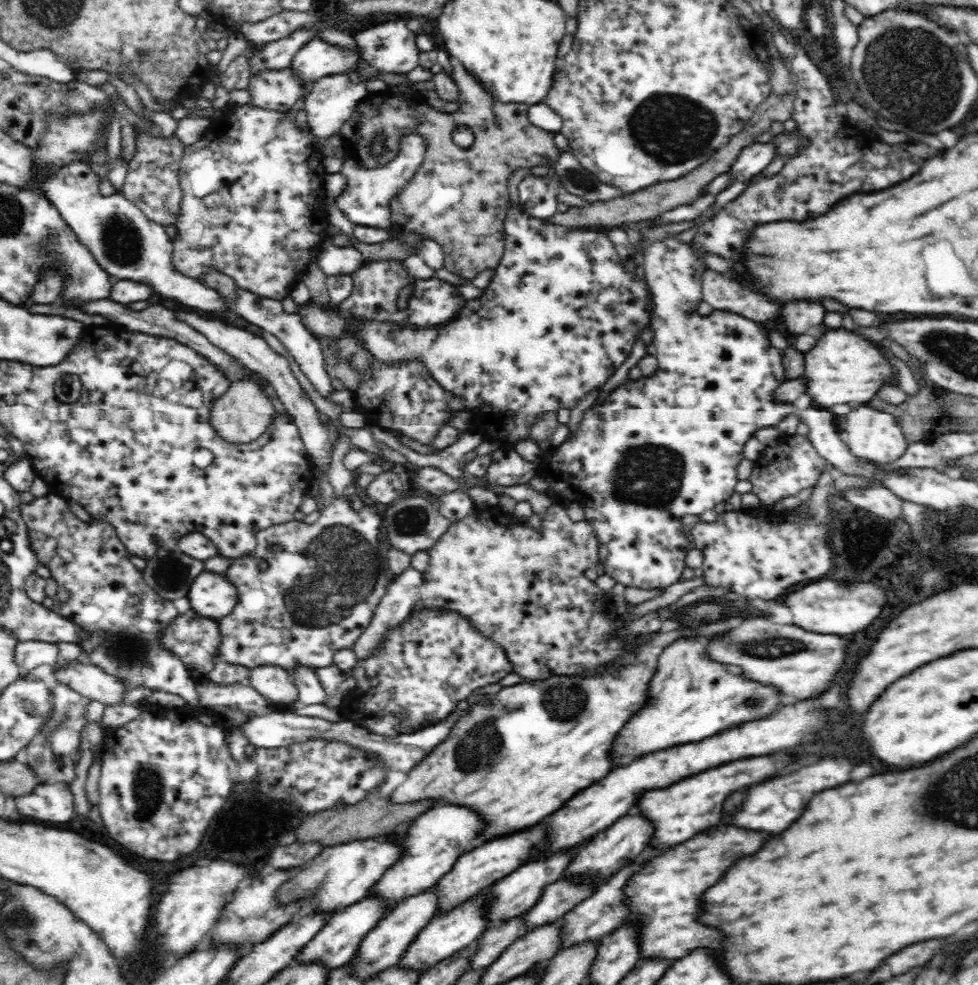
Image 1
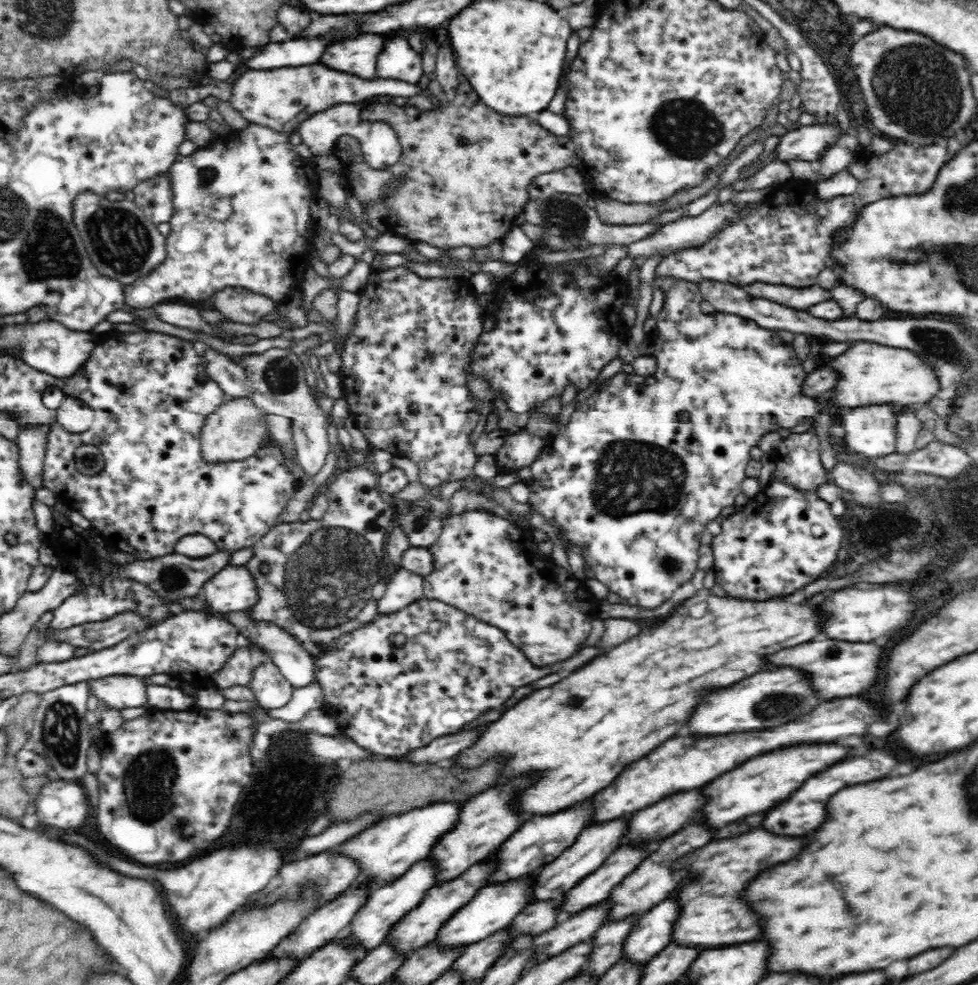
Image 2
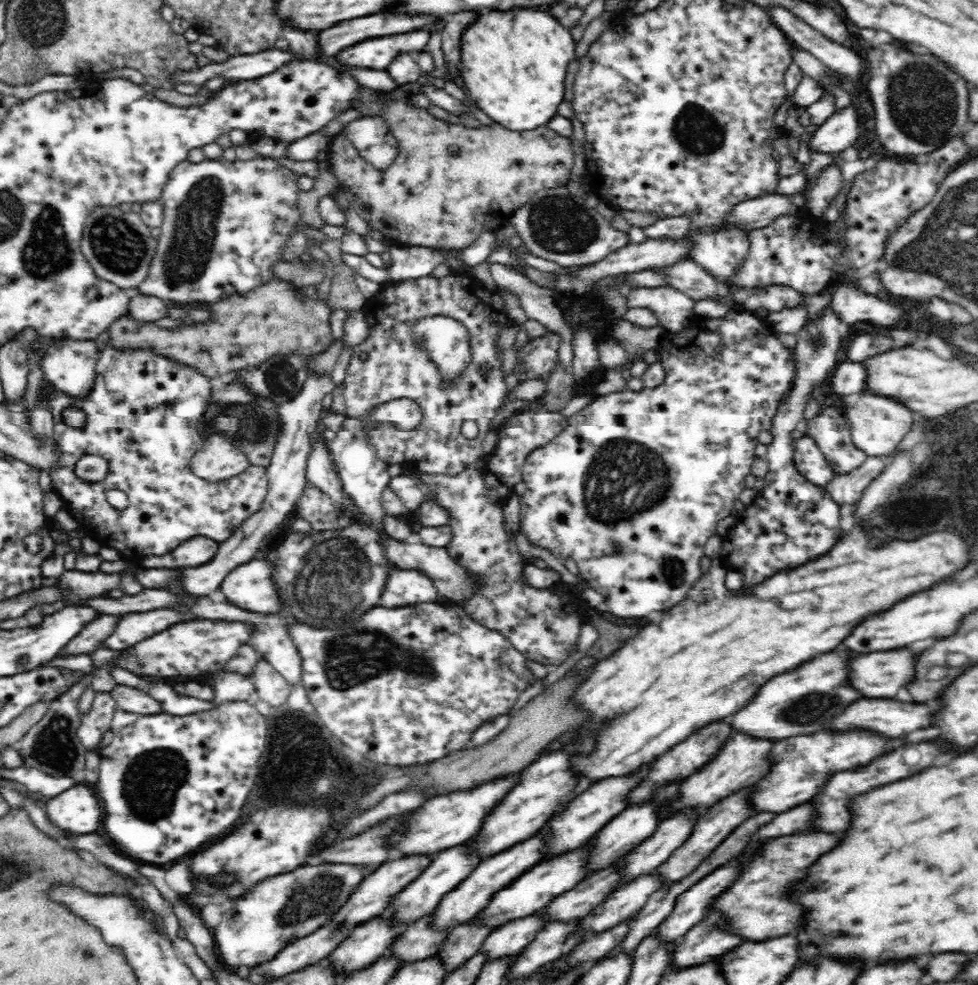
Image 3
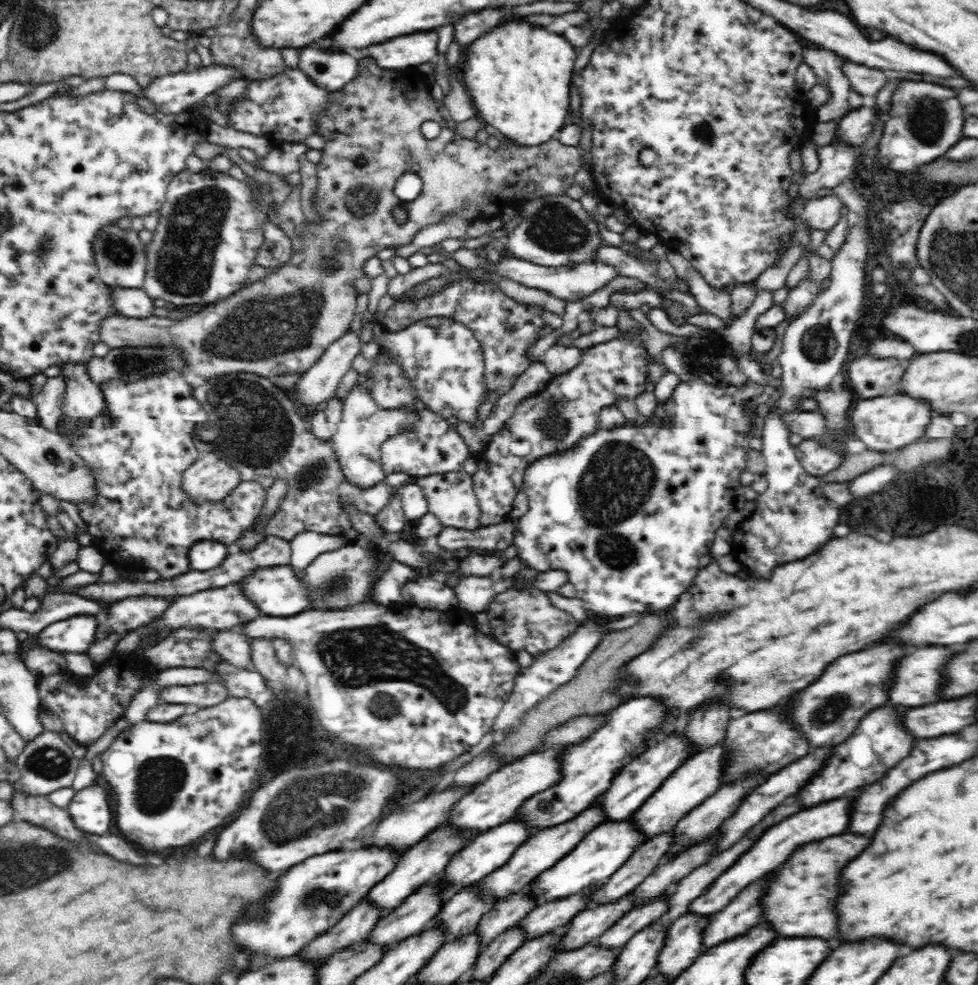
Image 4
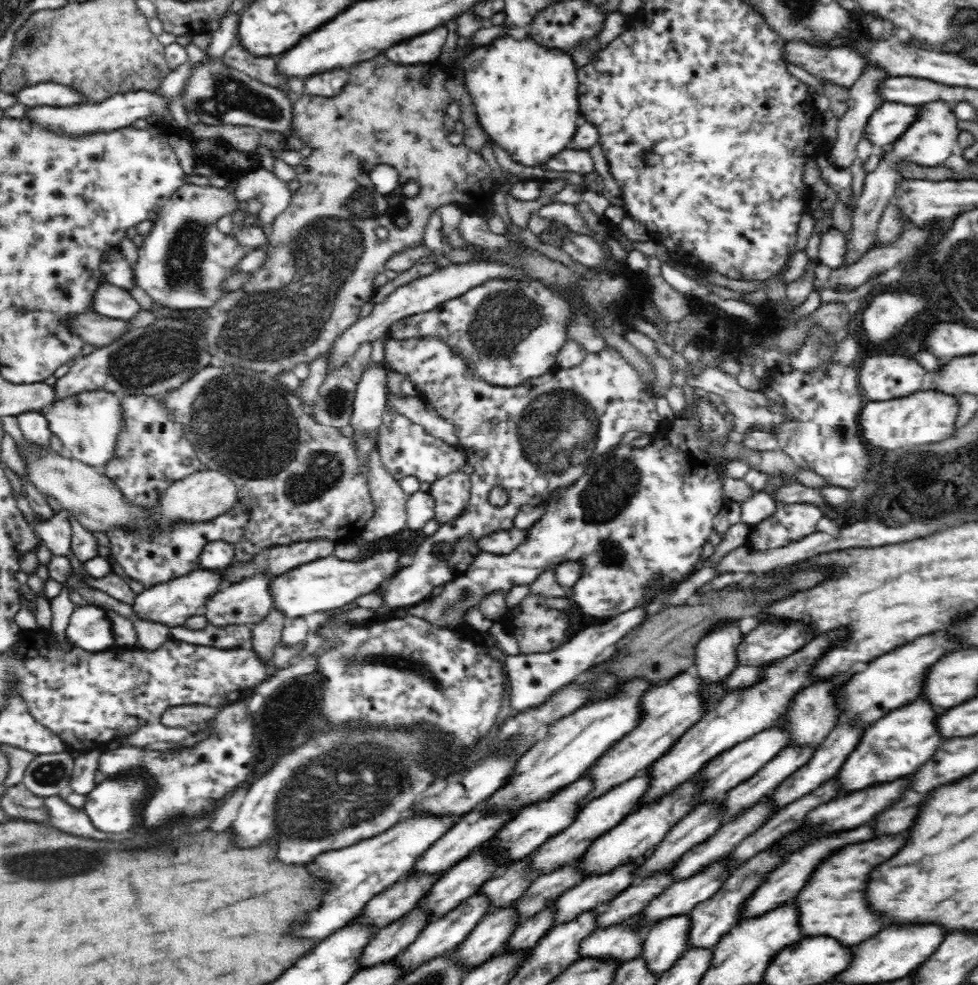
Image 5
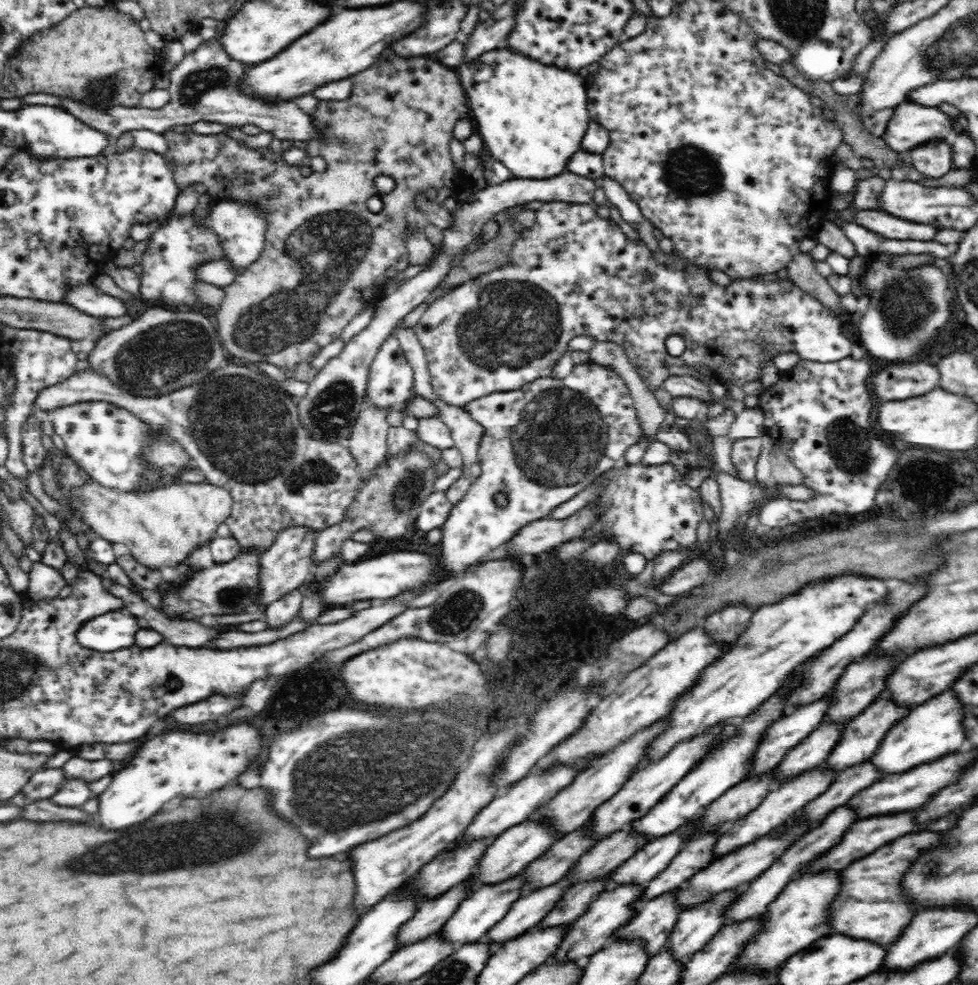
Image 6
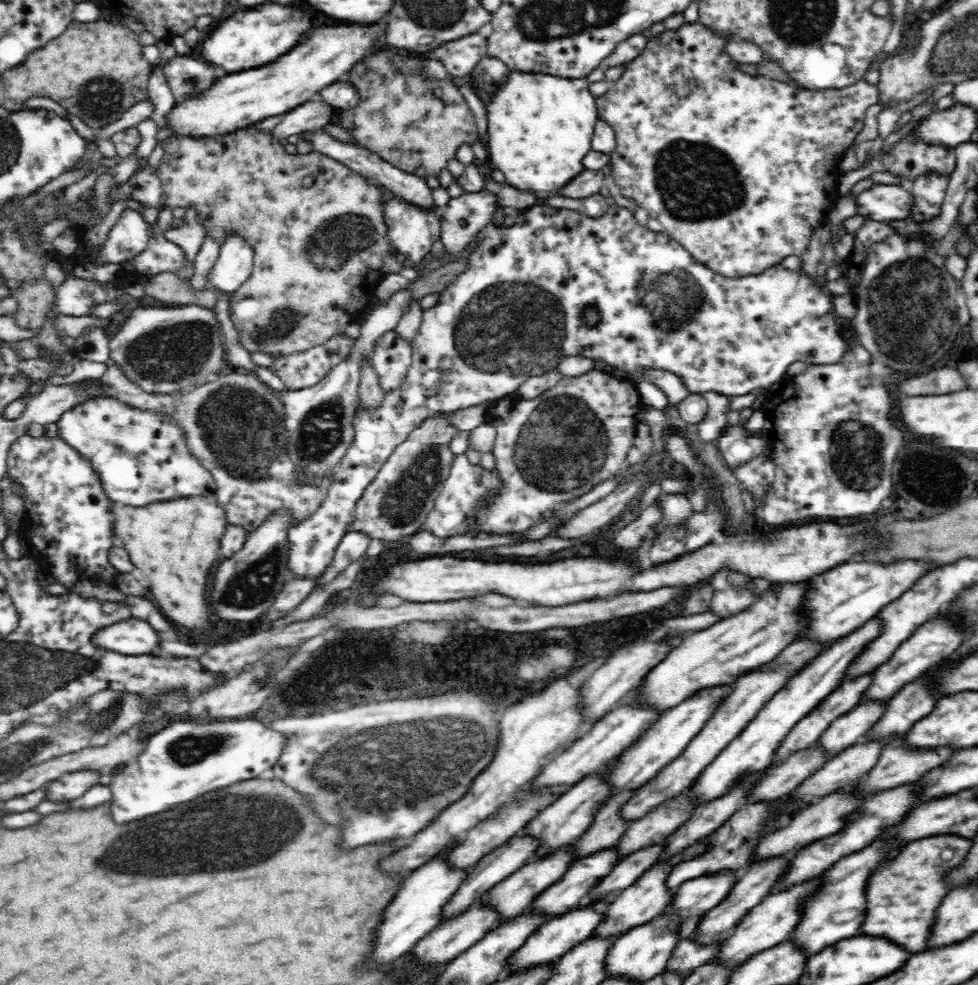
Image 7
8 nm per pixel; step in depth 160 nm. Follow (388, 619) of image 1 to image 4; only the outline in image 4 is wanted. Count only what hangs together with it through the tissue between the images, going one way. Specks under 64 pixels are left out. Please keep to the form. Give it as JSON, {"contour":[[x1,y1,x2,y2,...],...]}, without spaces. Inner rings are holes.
{"contour":[[443,574,407,581,402,585,402,596,421,609,450,612,453,608,459,607,455,590,444,585]]}

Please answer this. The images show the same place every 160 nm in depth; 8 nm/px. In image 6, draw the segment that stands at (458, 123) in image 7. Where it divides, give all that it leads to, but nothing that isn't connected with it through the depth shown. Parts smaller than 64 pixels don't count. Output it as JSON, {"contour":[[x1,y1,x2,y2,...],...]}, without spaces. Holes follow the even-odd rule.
{"contour":[[384,50,384,58,380,58,378,62,394,62,394,64,374,64,372,68,367,68,362,72,353,74,349,79,351,82,351,93,347,99,341,101,320,101,318,110,314,114,312,121,315,128,320,132,320,138,312,138,307,142,304,148,306,156,299,164,288,165,280,164,280,166,266,166,266,150,257,152,247,144,230,138,227,133,220,133,217,135,204,135,195,133,194,131,187,131,184,133,177,133,174,131,166,131,163,133,166,139,166,151,164,157,167,158,168,169,172,170,176,186,179,187,179,192,184,192,185,189,191,187,193,184,202,184,206,187,205,194,210,197,212,202,234,201,234,203,242,203,242,205,250,205,256,207,266,222,265,231,265,246,261,252,258,260,252,263,247,269,244,269,237,276,232,285,226,286,225,297,222,304,218,307,216,312,216,333,221,342,225,354,230,354,232,357,242,358,247,360,248,364,258,362,268,362,279,368,293,369,294,366,299,365,299,362,308,362,312,356,319,353,319,350,330,344,333,340,340,337,344,327,370,302,373,301,374,295,382,290,387,278,384,278,384,272,396,264,399,258,407,253,407,227,409,226,408,210,414,208,414,194,416,192,426,192,428,188,440,189,442,186,447,186,452,190,461,190,468,194,469,184,467,184,467,176,464,171,458,171,454,168,454,162,450,155,450,141,453,138,453,130,456,126,456,121,468,119,468,100,467,94,461,85,460,79,456,72,451,68,445,67,440,62,434,60,430,56,420,57,404,57,392,54,392,50],[314,156,322,156,328,166,325,172,314,171,308,177,302,177,300,169,303,166,310,166,311,158],[380,175,386,175,394,179,394,190,381,194,377,191,374,184,375,178],[370,196,379,196,383,202,383,208,378,213,372,213,366,207,366,200]]}

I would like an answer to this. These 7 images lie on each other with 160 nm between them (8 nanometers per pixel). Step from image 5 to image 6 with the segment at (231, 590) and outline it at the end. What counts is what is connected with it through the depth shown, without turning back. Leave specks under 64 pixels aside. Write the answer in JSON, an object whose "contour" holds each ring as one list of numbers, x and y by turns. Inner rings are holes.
{"contour":[[292,526,280,530,274,544,264,550,260,559,259,586,261,586,261,597,257,606,266,606,271,602,282,598,284,594,292,590,303,588,306,582,312,578,313,568,316,565,313,558,315,540,320,530,313,530,307,526]]}

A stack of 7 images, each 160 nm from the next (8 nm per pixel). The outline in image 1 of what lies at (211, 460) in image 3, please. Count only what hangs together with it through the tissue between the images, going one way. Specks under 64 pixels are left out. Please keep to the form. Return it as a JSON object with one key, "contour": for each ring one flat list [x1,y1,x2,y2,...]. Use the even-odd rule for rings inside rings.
{"contour":[[251,378,231,383,227,391,215,402,210,412,209,420,216,435,224,441,243,445,255,441,272,424,276,412,270,398,264,393,264,388]]}

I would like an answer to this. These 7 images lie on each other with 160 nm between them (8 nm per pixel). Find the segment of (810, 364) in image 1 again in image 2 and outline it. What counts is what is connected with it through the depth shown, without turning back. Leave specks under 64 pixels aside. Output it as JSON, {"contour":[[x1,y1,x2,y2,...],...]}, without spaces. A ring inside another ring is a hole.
{"contour":[[854,341,850,350,832,360,830,366,841,374,835,386,835,398,836,404,845,408,884,403,915,408,916,405,928,405,934,397,947,395,939,385,935,368,908,349]]}

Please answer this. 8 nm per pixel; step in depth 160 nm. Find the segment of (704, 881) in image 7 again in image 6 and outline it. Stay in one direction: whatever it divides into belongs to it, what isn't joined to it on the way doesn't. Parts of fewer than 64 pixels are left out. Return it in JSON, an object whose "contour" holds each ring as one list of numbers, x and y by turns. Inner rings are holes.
{"contour":[[674,888,642,904,638,914,616,932,616,937,645,940,645,950,649,954,655,955,670,948,669,936,677,923,678,915,685,910,683,904,679,904,679,890,680,888]]}

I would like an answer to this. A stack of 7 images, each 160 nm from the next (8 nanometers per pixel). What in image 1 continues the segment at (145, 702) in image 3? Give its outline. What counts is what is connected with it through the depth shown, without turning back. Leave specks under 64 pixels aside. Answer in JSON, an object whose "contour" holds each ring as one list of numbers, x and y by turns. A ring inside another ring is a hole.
{"contour":[[76,660,58,664,55,676,59,683,68,685,89,701,98,701,104,706,124,704,130,691,116,675,108,674,99,666,81,664]]}

